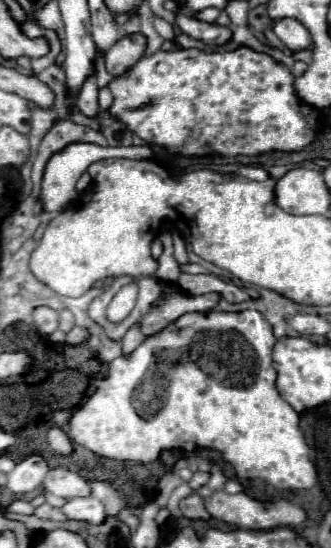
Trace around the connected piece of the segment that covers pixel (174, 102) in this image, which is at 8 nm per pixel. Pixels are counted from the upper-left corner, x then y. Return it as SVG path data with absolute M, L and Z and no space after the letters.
M241 47L237 51L225 51L225 53L203 53L199 49L173 49L173 51L157 51L151 57L143 57L139 59L131 69L127 69L121 77L115 77L115 85L113 85L113 105L111 105L111 115L115 119L119 119L121 123L125 123L133 133L137 133L143 141L147 141L149 145L159 145L165 147L169 153L181 153L181 155L259 155L259 153L267 153L267 151L301 151L305 145L309 145L315 139L315 131L309 127L307 119L301 113L301 101L295 95L293 89L293 73L273 61L269 55L265 53L255 53L247 47Z

